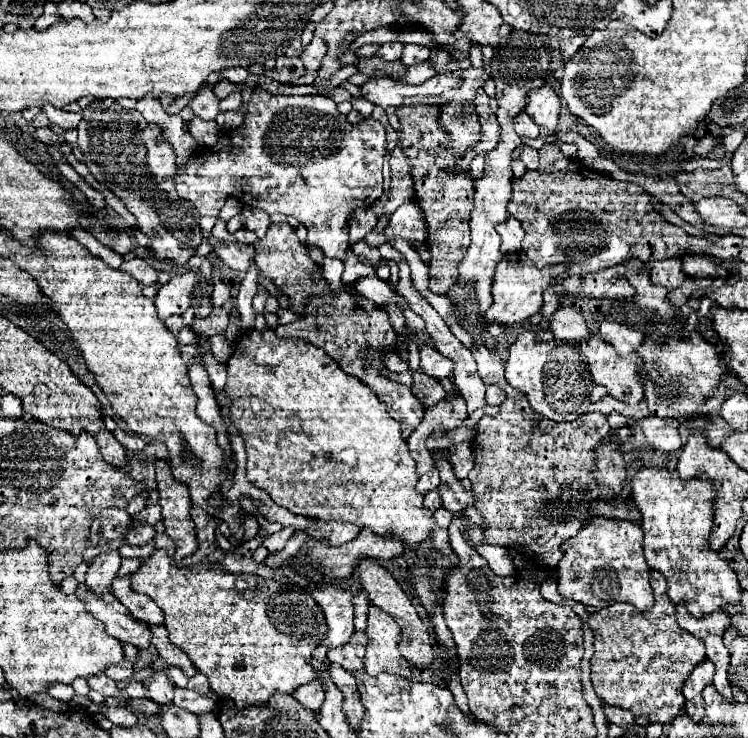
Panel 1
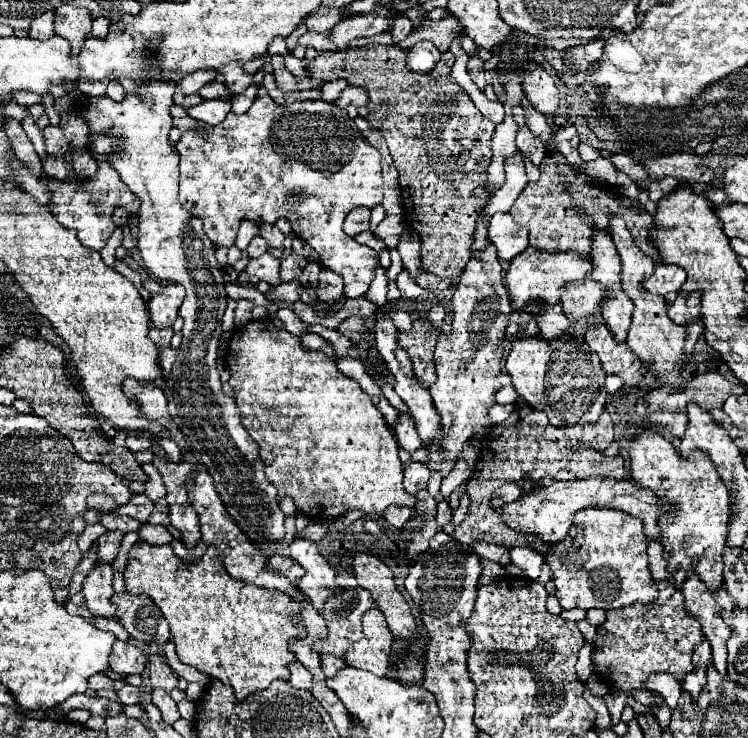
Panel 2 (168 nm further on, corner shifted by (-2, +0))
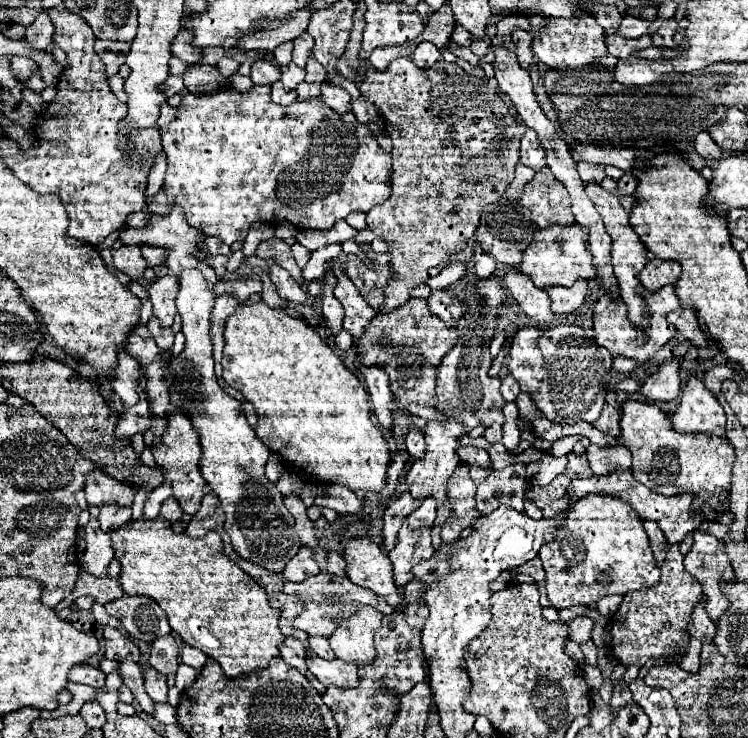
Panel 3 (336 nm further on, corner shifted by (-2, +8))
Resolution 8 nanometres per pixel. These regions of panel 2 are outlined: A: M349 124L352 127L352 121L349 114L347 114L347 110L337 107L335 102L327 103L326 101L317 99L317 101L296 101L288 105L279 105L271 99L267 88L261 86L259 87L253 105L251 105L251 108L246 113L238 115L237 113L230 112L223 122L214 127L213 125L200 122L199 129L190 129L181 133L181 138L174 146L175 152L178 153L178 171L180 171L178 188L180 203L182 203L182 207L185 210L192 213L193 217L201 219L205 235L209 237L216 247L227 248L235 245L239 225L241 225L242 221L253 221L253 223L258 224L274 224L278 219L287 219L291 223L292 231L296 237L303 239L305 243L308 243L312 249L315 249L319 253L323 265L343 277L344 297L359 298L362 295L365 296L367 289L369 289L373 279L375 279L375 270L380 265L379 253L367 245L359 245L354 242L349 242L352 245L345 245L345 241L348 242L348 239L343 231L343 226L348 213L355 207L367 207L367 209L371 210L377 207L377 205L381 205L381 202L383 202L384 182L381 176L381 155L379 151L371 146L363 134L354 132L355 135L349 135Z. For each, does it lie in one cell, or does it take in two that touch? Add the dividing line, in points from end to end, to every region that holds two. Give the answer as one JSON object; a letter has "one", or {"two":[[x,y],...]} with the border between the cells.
{"A":"one"}

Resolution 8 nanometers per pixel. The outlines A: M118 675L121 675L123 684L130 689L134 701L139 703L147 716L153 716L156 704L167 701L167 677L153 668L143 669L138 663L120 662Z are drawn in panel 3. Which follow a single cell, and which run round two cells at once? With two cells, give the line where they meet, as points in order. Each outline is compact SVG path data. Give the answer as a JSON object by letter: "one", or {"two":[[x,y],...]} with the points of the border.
{"A":{"two":[[144,669],[142,674],[144,690],[156,703]]}}

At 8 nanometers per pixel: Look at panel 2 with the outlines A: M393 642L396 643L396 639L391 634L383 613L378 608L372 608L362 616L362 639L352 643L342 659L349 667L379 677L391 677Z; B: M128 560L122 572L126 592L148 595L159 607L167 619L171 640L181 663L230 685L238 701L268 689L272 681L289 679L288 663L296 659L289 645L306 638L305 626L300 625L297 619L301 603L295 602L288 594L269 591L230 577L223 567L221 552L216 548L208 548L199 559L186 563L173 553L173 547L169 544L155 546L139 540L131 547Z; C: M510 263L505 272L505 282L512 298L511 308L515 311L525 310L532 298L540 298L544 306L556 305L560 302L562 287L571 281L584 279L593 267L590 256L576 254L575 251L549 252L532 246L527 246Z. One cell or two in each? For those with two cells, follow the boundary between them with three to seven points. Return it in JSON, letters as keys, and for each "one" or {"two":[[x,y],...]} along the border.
{"A":"one","B":"one","C":"one"}

